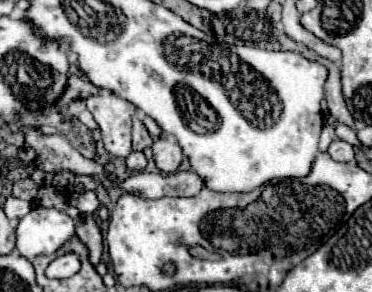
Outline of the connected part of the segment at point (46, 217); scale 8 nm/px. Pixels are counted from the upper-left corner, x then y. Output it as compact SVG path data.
M32 204L30 214L16 224L16 250L28 260L40 254L50 256L72 236L76 236L76 222L68 214Z

